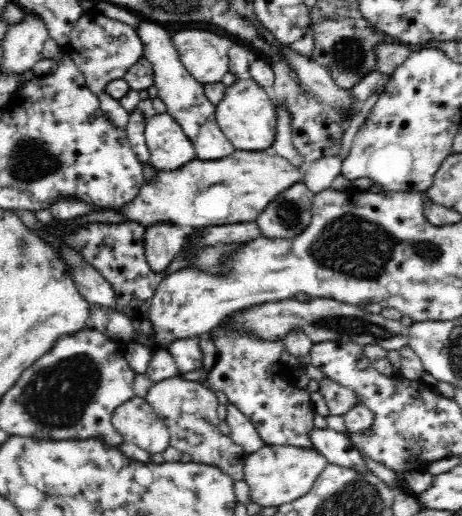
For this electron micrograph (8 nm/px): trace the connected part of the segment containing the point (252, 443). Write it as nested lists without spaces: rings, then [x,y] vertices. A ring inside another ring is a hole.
[[[228,402],[226,406],[226,421],[230,428],[228,436],[248,453],[257,452],[262,446],[265,446],[265,442],[263,442],[261,436],[257,433],[255,426],[243,412],[232,403]]]

